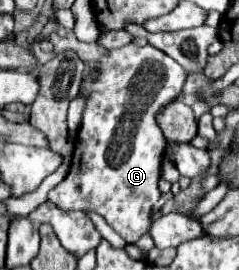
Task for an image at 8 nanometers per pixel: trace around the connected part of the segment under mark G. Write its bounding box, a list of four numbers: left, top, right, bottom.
[49,45,187,243]

